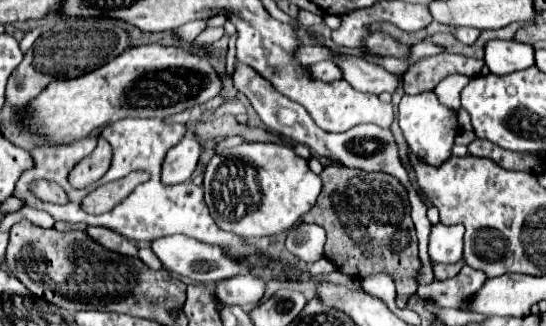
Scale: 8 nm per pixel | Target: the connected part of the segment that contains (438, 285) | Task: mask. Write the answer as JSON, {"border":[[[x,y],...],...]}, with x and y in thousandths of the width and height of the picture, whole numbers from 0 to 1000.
{"border":[[[852,810],[833,853],[797,859],[786,877],[767,877],[764,902],[771,914],[782,914],[782,908],[793,914],[808,945],[844,951],[848,933],[855,933],[855,908],[863,908],[863,896],[874,896],[885,877],[885,859],[892,859],[885,834],[859,822]]]}

